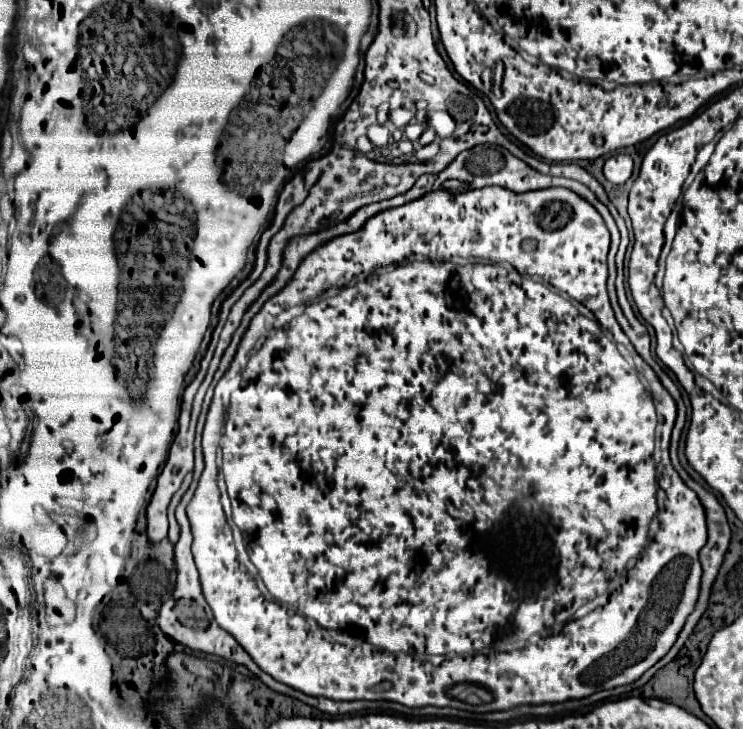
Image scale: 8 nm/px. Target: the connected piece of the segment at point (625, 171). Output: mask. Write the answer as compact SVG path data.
M617 154L611 156L605 166L603 166L603 174L611 184L623 184L627 182L627 178L633 172L633 160L627 154Z

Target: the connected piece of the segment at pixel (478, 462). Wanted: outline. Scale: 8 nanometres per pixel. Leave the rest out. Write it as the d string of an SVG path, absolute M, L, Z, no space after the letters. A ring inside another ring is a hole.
M489 186L489 188L479 188L479 190L469 190L469 192L463 192L463 194L451 194L451 192L431 192L431 194L425 194L425 198L419 198L419 200L413 200L413 202L407 202L407 204L403 204L403 206L399 206L399 208L391 208L391 210L385 210L385 212L379 212L379 214L377 214L377 216L373 216L373 218L371 218L371 220L369 220L369 222L367 222L367 224L365 224L365 226L363 226L363 228L361 228L361 230L359 230L359 232L355 232L355 234L347 234L347 236L339 236L339 238L337 238L337 240L331 240L331 242L329 242L329 244L325 244L325 246L323 246L323 248L317 248L317 250L315 250L315 252L313 252L313 254L309 254L309 256L307 256L307 258L305 258L305 260L303 260L303 262L301 262L301 266L299 266L299 268L297 268L297 272L295 272L295 276L293 276L293 278L291 278L291 282L289 282L289 284L287 284L287 286L285 286L285 288L283 288L283 290L281 290L281 292L279 292L279 294L275 294L275 296L273 296L273 298L271 298L271 300L267 300L267 302L265 302L265 306L263 306L263 308L261 308L261 312L259 312L259 314L257 314L257 316L255 316L255 318L253 318L253 319L252 319L252 320L251 320L251 323L250 323L250 325L249 325L249 327L248 327L248 329L247 329L247 330L246 330L246 332L245 332L245 334L244 334L244 336L243 336L243 338L242 338L242 340L241 340L241 342L240 342L240 343L239 343L239 346L238 346L238 349L237 349L237 352L236 352L236 354L235 354L235 357L234 357L234 359L233 359L233 360L232 360L232 362L231 362L231 364L230 364L230 367L229 367L229 369L228 369L228 370L227 370L227 371L226 371L226 373L225 373L225 374L224 374L224 376L223 376L223 377L222 377L222 378L221 378L221 379L220 379L220 381L219 381L219 382L218 382L218 384L217 384L217 386L216 386L216 387L215 387L215 389L214 389L214 396L213 396L213 404L211 404L211 408L209 408L209 414L207 414L207 422L205 422L205 430L203 430L203 454L205 454L205 472L203 472L203 474L201 474L201 480L199 480L199 486L197 486L197 490L195 490L195 496L193 496L193 500L191 500L191 502L189 502L189 506L187 506L187 516L189 516L189 520L191 520L191 530L193 530L193 556L195 556L195 564L197 564L197 570L199 570L199 576L201 576L201 586L203 586L203 594L205 594L205 600L207 600L207 604L209 604L209 606L211 606L211 610L213 610L213 616L215 616L215 620L217 620L217 624L219 624L219 626L221 626L221 628L223 628L223 630L227 630L227 632L229 632L229 634L231 634L231 636L233 636L233 638L235 638L235 640L237 640L237 642L239 642L239 644L241 644L241 646L243 646L243 648L245 648L245 652L249 652L249 656L253 656L253 662L257 662L257 664L259 664L259 668L261 668L261 670L265 670L265 672L267 672L267 674L269 674L269 676L273 676L273 678L275 678L275 680L277 680L277 682L283 682L283 684L287 684L287 686L291 686L291 688L295 688L295 690L299 690L299 692L305 692L305 694L311 694L311 696L325 696L325 698L331 698L331 700L393 700L393 702L399 702L399 704L403 704L403 706L413 706L413 708L421 708L421 706L451 706L451 708L459 708L459 710L469 710L469 712L495 712L495 710L509 710L509 708L515 708L515 706L521 706L521 704L545 704L545 702L565 702L565 700L569 700L569 698L585 698L585 696L589 696L589 694L593 694L593 692L599 692L599 690L603 690L603 688L615 688L615 686L623 686L623 684L631 684L631 682L635 682L635 680L637 680L637 678L639 678L639 676L641 676L641 674L643 674L643 672L647 672L647 670L649 670L649 668L651 668L651 666L653 666L653 664L655 664L655 662L659 662L659 660L661 660L661 658L663 658L663 656L665 656L665 654L667 654L667 652L669 652L669 648L671 648L671 646L673 646L673 642L675 642L675 640L677 640L677 634L679 634L679 630L681 630L681 628L683 628L683 624L685 624L685 618L687 618L687 616L689 616L689 614L691 614L691 610L693 610L693 606L695 606L695 602L697 602L697 596L699 596L699 580L701 580L701 564L699 564L699 556L697 556L697 554L699 554L699 550L701 550L701 548L703 548L703 546L705 546L705 540L707 540L707 526L705 526L705 512L703 512L703 506L701 506L701 502L699 502L699 500L697 500L697 494L695 494L695 492L693 492L693 490L691 490L691 488L687 488L687 486L685 486L685 484L683 484L683 480L681 480L681 478L679 478L679 474L677 474L677 472L675 472L675 470L673 470L673 466L671 466L671 462L669 462L669 436L671 436L671 430L673 430L673 424L675 424L675 412L677 412L677 410L675 410L675 400L673 400L673 398L671 398L671 396L669 396L669 392L667 392L667 390L665 390L665 388L663 388L663 386L661 386L661 382L659 382L659 378L657 378L657 376L655 376L655 372L653 372L653 370L651 370L651 367L650 367L650 366L649 366L649 365L648 365L648 364L646 364L646 362L644 362L644 361L643 361L643 358L641 358L641 356L639 356L639 354L637 354L637 352L635 352L635 349L634 349L634 347L633 347L633 345L632 345L632 344L631 344L631 342L630 342L630 340L629 340L629 338L627 338L627 336L625 336L625 334L623 334L623 330L621 330L621 328L619 328L619 324L617 324L617 322L613 322L613 320L615 320L615 316L613 316L613 310L611 310L611 304L609 304L609 298L607 298L607 252L609 252L609 230L607 230L607 228L605 228L605 222L603 222L603 220L601 220L601 216L599 216L599 212L597 212L597 210L595 210L595 208L593 208L593 206L589 206L589 202L587 202L587 200L583 200L583 198L581 198L581 196L577 196L577 194L575 194L575 192L571 192L571 190L565 190L565 188L549 188L549 190L533 190L533 192L525 192L525 194L515 194L515 192L511 192L511 190L505 190L505 188L501 188L501 186ZM525 240L535 240L535 248L533 248L533 250L531 250L531 252L527 252L527 250L523 250L523 242L525 242ZM453 256L463 256L463 258L483 258L483 260L485 260L485 264L467 264L467 266L459 266L459 264L451 264L451 262L449 262L449 258L453 258ZM409 258L413 258L413 262L407 262L407 264L401 264L401 266L395 266L395 270L391 270L391 272L385 272L385 274L377 274L377 270L379 270L379 268L387 268L387 266L393 266L393 264L399 264L399 262L403 262L403 260L409 260ZM499 262L509 262L509 264L511 264L511 266L513 266L513 270L505 270L505 268L503 268L503 266L499 266ZM529 276L539 276L539 278L543 278L543 280L547 280L547 282L549 282L549 284L551 284L551 286L553 286L553 288L557 288L557 290L561 290L561 292L567 292L567 294L569 294L569 297L570 297L570 298L572 298L572 299L573 299L573 300L577 300L577 302L579 302L579 304L583 304L583 306L585 306L585 308L587 308L587 310L589 310L589 312L591 312L591 314L593 314L593 318L595 318L595 320L591 320L591 318L585 318L585 316L583 316L583 314L581 314L581 312L579 312L579 310L577 310L577 308L575 308L575 306L573 306L573 304L571 304L571 302L569 302L569 300L567 300L567 298L563 298L563 296L559 296L559 294L555 294L555 292L551 292L551 290L549 290L549 288L547 288L547 286L543 286L543 284L539 284L539 282L535 282L535 280L531 280L531 278L529 278ZM331 290L337 290L337 294L335 294L335 296L331 296L331 298L327 298L327 300L321 300L321 302L317 302L317 298L319 298L319 296L321 296L321 294L325 294L325 292L331 292ZM301 304L305 304L305 312L303 312L303 314L301 314L301 316L299 316L299 318L295 318L295 320L293 320L293 322L291 322L291 324L289 324L289 326L285 326L285 328L279 328L279 330L272 330L272 329L274 329L274 328L275 328L275 327L274 327L274 324L275 324L275 321L276 321L276 320L277 320L277 316L279 316L279 314L281 314L281 312L283 312L283 310L287 310L287 308L291 308L291 306L301 306ZM260 337L267 337L267 342L265 342L265 344L263 344L263 346L261 346L261 350L257 350L257 352L255 352L255 354L253 354L253 356L251 356L251 358L249 358L249 357L250 357L250 355L251 355L251 354L252 354L252 353L253 353L253 352L254 352L254 350L256 350L256 347L255 347L255 345L256 345L256 341L257 341L257 340L258 340L258 339L259 339L259 338L260 338ZM655 408L657 408L657 414L659 414L659 432L657 432L657 440L655 440L655 428L657 428L657 414L655 414ZM657 484L659 484L659 488L661 488L661 490L663 490L663 492L665 492L665 502L663 502L663 508L661 508L661 510L659 510L659 514L657 514ZM226 514L230 514L230 515L231 515L231 518L232 518L232 519L227 519L227 518L226 518L226 516L227 516L227 515L226 515ZM655 514L657 514L657 516L659 516L659 530L657 530L657 532L655 532L655 536L654 536L654 535L653 535L653 536L649 536L649 535L648 535L648 538L649 538L649 543L648 543L648 544L647 544L647 528L649 528L649 520L651 520L651 518L653 518L653 516L655 516ZM234 525L235 525L235 526L236 526L236 527L238 527L238 528L241 528L241 532L243 532L243 538L245 538L245 542L247 542L247 550L249 550L249 556L251 556L251 562L253 562L253 564L255 564L255 568L257 568L257 572L259 572L259 574L257 574L257 575L256 575L256 576L253 576L253 575L251 575L251 574L249 574L249 572L248 572L248 571L247 571L247 569L246 569L246 567L245 567L245 566L243 566L243 565L241 565L241 564L240 564L240 563L239 563L239 560L237 560L237 548L236 548L236 546L235 546L235 542L234 542L234 537L233 537L233 529L232 529L232 527L233 527L233 526L234 526ZM637 556L639 556L639 558L638 558L638 560L637 560L637 561L636 561L636 563L637 563L637 564L635 564L635 568L633 568L633 570L629 570L629 572L627 572L627 574L625 574L625 570L627 570L627 564L629 564L629 562L631 562L631 560L633 560L633 558L637 558ZM615 574L619 574L619 576L621 576L621 574L625 574L625 578L623 578L623 584L621 584L621 586L619 586L619 588L617 588L617 590L615 590L615 592L613 592L613 594L611 594L611 596L609 596L609 602L607 602L607 606L603 606L603 608L599 608L599 607L597 607L597 608L595 608L595 610L593 610L593 612L589 612L589 614L587 614L587 616L583 616L583 618L581 618L581 620L569 620L569 618L571 618L571 616L573 616L573 614L575 614L575 610L577 610L577 608L579 608L579 606L583 606L583 604L585 604L585 602L589 602L589 600L593 600L593 598L595 598L595 596L599 596L599 594L603 594L603 592L605 592L605 590L607 590L607 586L609 586L609 578L611 578L611 576L615 576ZM257 576L261 576L261 580L263 580L263 582L265 582L265 586L267 586L267 590L269 590L269 592L271 592L271 594L273 594L273 596L275 596L275 598L277 598L277 600L279 600L279 602L283 602L283 604L293 604L293 606L297 606L297 610L299 610L299 614L303 614L303 616L291 616L291 614L289 614L289 610L287 610L287 608L284 608L284 606L282 606L282 605L280 605L280 604L279 604L279 603L278 603L278 602L277 602L277 601L275 601L275 602L267 602L267 600L265 600L265 598L263 598L263 594L261 594L261 592L259 592L259 588L257 588L257 581L256 581L256 578L257 578ZM503 626L517 626L517 636L521 636L521 638L523 638L523 640L527 640L527 638L531 638L531 636L533 636L533 634L541 634L541 640L539 640L539 642L537 642L537 644L529 644L529 646L525 646L525 648L521 648L521 650L513 650L513 652L499 652L499 650L491 650L491 652L489 652L489 654L481 654L481 650L483 650L483 648L489 648L489 646L491 646L491 644L493 644L493 640L495 640L495 634L497 634L497 630L499 630L499 628L503 628ZM553 626L561 626L561 630L559 630L559 632L557 632L557 634L549 634L549 632L547 632L547 630L551 630L551 628L553 628ZM333 630L337 630L337 632L339 632L339 634L347 634L347 636L351 636L351 638L349 638L349 640L345 640L345 642L343 642L343 638L341 638L341 636L335 636L335 632L333 632ZM627 638L629 638L629 650L617 650L617 648L619 648L619 646L621 646L621 644L625 644L625 642L627 642ZM431 656L445 656L445 660L441 660L441 662L439 662L439 664L431 664ZM463 682L467 682L467 684L479 684L479 686L475 686L475 702L463 702L463 700L457 700L457 698L455 698L455 696L451 696L451 692L449 692L449 690L451 690L451 688L453 688L453 686L455 686L455 684L463 684Z

